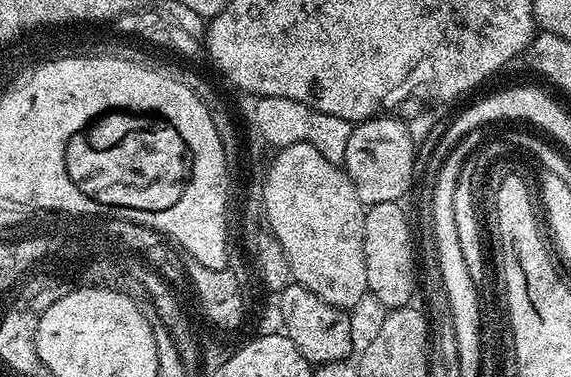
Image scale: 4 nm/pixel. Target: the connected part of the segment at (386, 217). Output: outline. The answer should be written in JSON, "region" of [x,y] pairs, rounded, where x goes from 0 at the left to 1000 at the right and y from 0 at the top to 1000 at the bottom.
{"region":[[[701,536],[657,538],[639,562],[636,671],[643,692],[643,745],[674,820],[708,814],[727,782],[727,623],[711,581],[711,552]]]}

